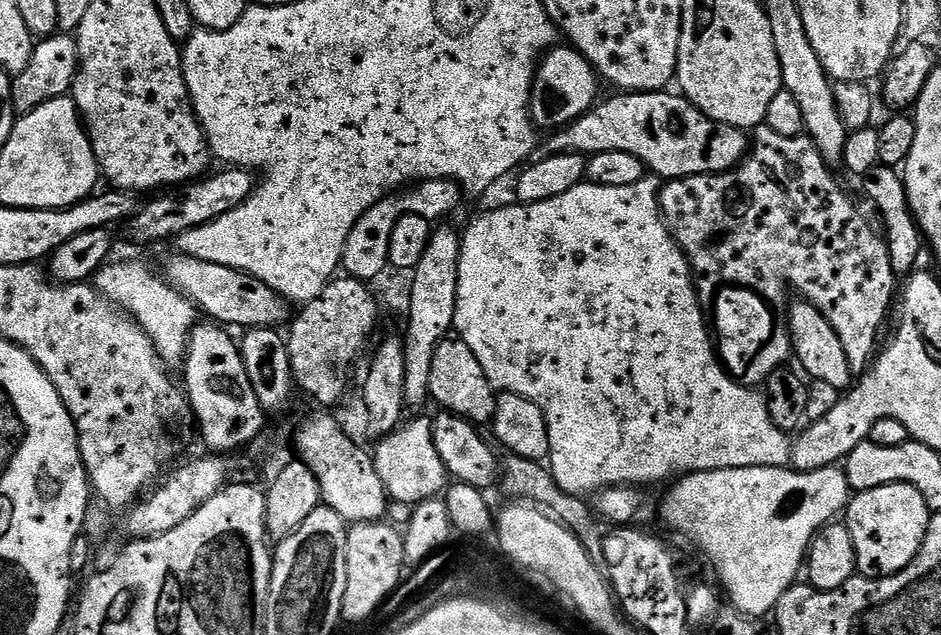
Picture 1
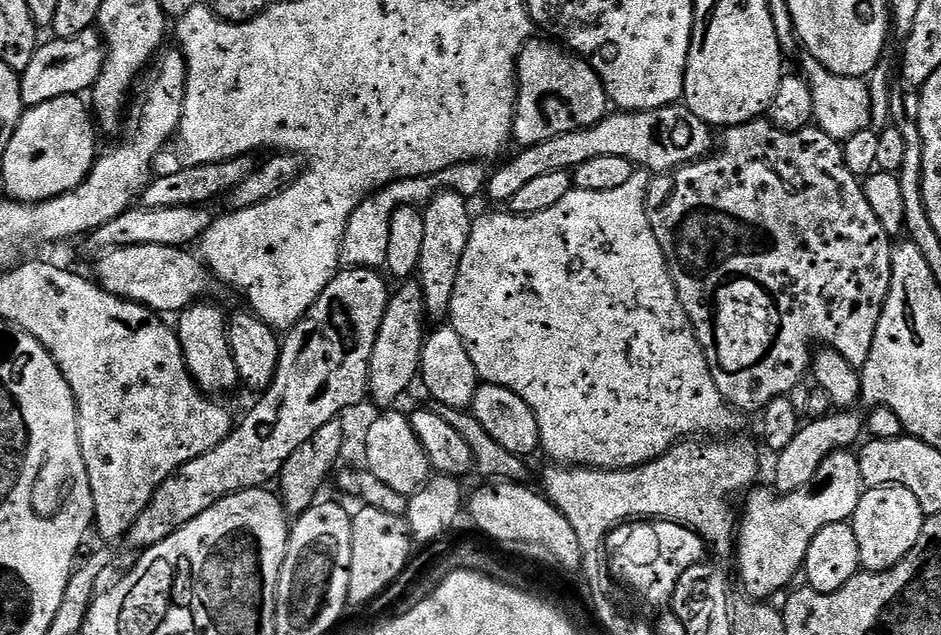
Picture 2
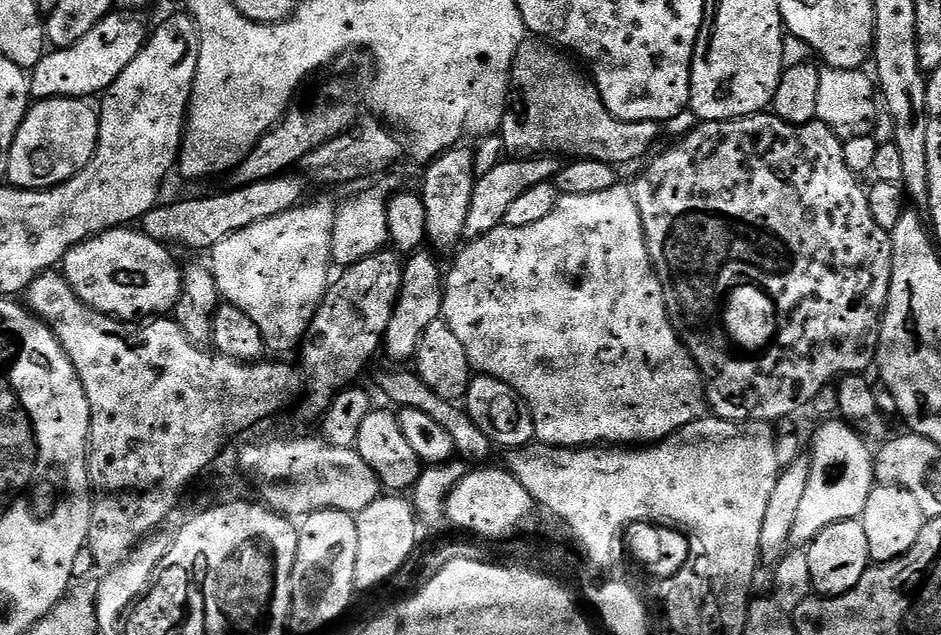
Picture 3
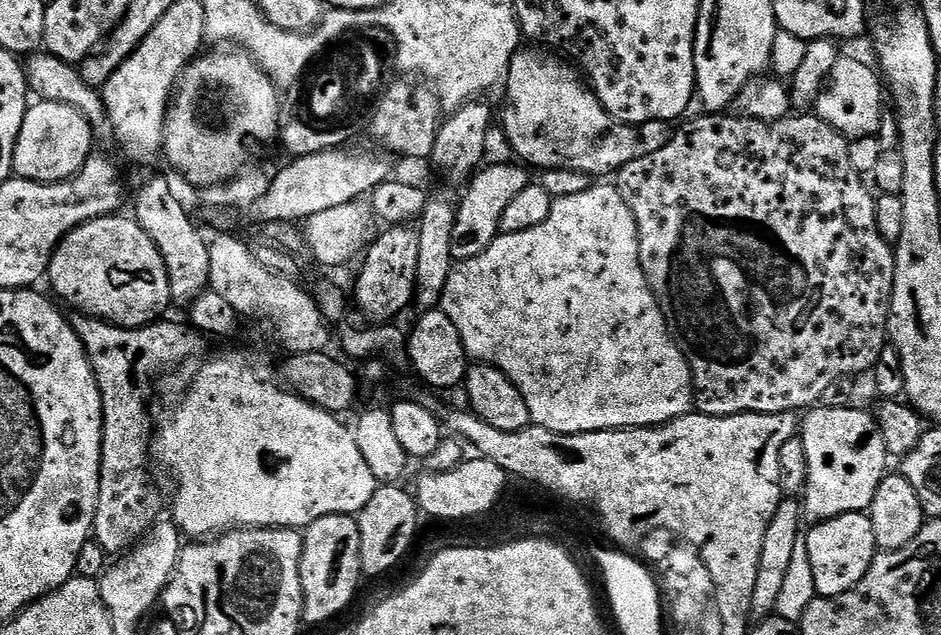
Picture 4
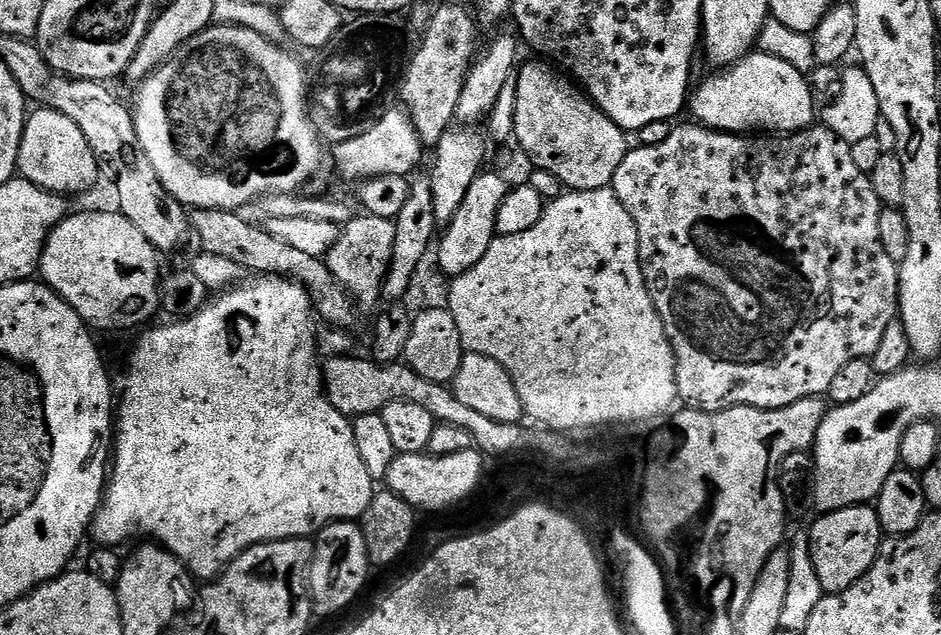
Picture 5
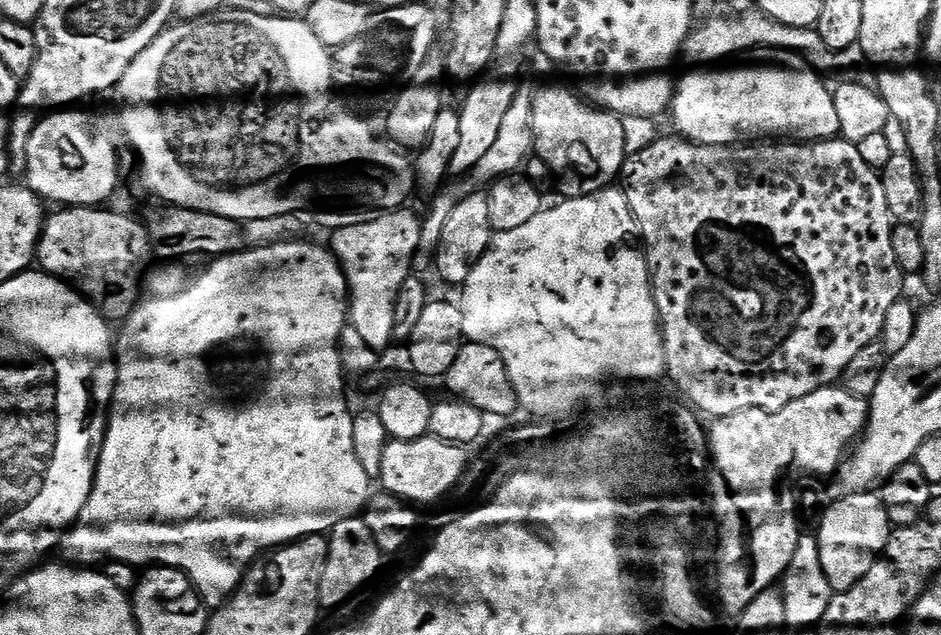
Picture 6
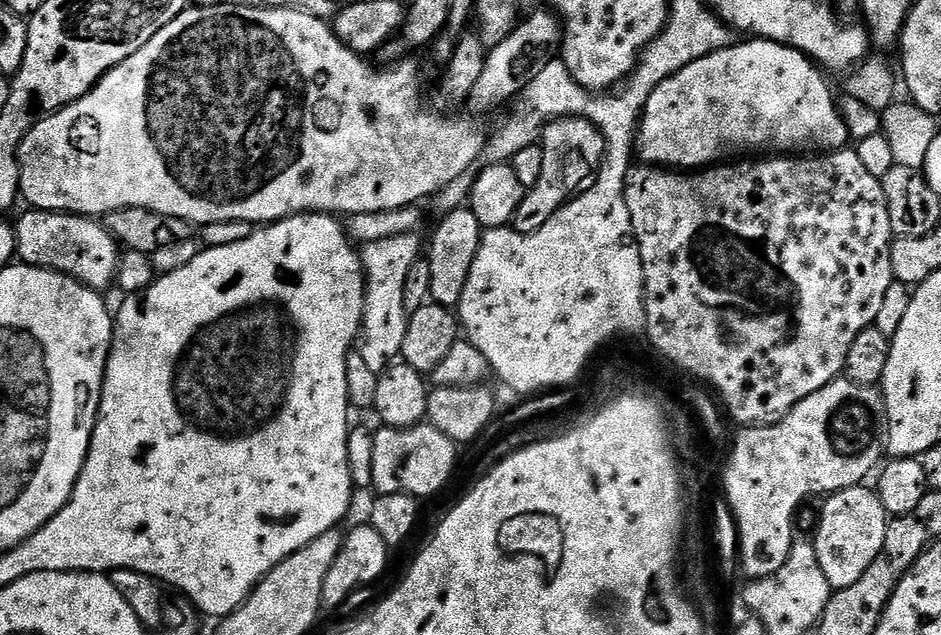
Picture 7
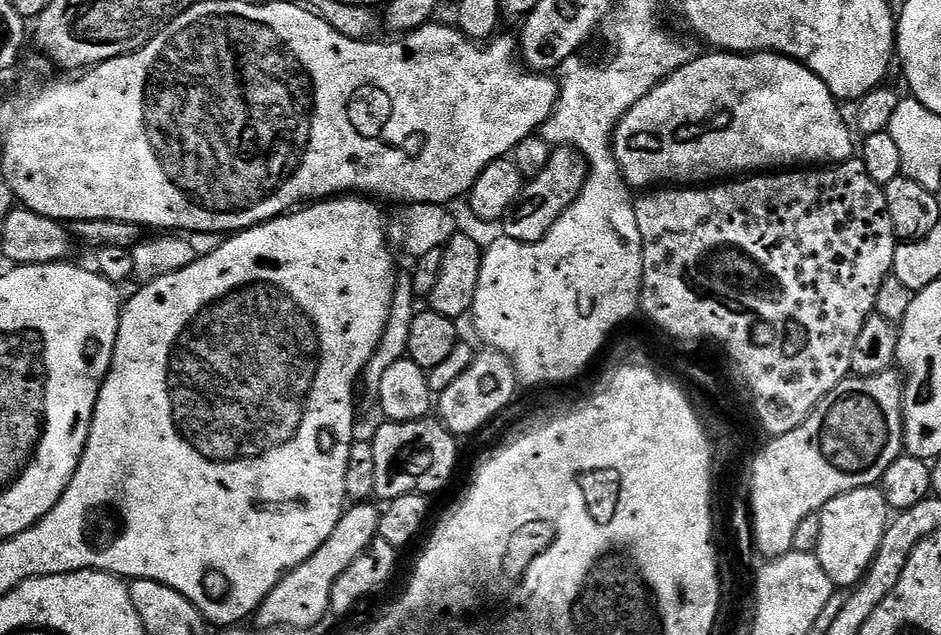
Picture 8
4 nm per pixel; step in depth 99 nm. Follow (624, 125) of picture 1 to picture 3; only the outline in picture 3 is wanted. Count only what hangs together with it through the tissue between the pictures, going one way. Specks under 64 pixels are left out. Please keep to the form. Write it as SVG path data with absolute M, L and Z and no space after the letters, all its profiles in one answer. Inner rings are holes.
M550 155L502 159L488 174L477 179L474 194L470 198L470 214L466 214L465 237L469 241L477 240L490 234L490 230L501 227L506 210L510 210L510 205L521 194L526 194L530 186L555 181L561 167L561 161Z

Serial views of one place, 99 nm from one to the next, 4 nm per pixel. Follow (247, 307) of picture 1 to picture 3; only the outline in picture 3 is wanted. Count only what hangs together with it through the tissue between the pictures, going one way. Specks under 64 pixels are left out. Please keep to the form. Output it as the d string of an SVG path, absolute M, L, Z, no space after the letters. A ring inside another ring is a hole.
M128 226L110 228L99 236L89 236L81 244L76 244L64 255L62 275L68 279L68 284L78 294L86 306L98 310L107 316L114 316L125 322L140 322L145 318L160 318L171 313L178 302L182 268L171 256L169 249L160 241L150 238L142 230L133 230Z

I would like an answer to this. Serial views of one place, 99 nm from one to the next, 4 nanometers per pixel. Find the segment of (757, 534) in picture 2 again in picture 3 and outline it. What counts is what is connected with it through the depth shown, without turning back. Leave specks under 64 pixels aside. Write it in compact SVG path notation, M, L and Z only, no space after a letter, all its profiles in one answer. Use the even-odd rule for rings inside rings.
M828 418L820 428L820 445L816 448L808 470L806 494L802 498L802 506L798 506L798 516L794 522L792 540L797 545L807 546L826 526L843 520L859 520L866 510L866 498L870 498L876 484L876 462L869 441L853 425L840 418Z

